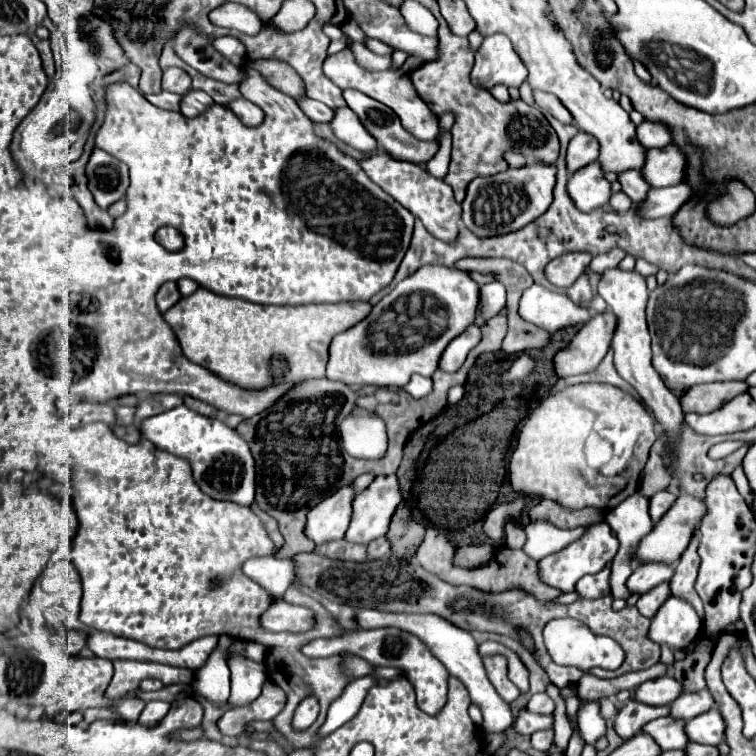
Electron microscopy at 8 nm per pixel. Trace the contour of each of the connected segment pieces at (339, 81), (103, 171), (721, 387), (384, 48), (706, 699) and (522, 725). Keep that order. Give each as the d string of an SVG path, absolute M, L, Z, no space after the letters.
M344 48L344 50L332 54L332 56L328 56L328 58L324 60L324 74L326 74L336 86L340 86L342 90L352 88L352 90L358 90L358 92L362 92L362 94L366 94L366 96L372 96L374 100L378 100L378 102L390 106L390 108L398 114L398 118L400 118L404 130L408 130L414 138L418 138L418 140L432 140L430 136L436 136L436 134L438 134L436 116L434 116L434 114L430 112L430 108L420 100L420 96L416 94L416 88L412 86L412 80L410 80L410 76L408 76L406 72L370 72L370 70L362 68L362 66L356 62L354 52L352 52L350 48Z
M94 150L86 166L86 176L90 180L90 192L100 208L108 208L126 196L128 166L118 158L112 158L104 150Z
M732 380L732 382L712 382L712 384L700 384L692 386L682 398L682 410L708 414L718 410L722 404L732 400L738 394L744 394L750 386L744 380Z
M366 38L366 40L364 40L364 46L370 48L374 54L378 55L392 54L394 52L388 45L383 42L378 42L378 40L372 40L372 38Z
M706 688L700 692L692 692L692 694L682 692L680 698L676 698L676 702L672 702L670 716L680 718L680 720L692 720L698 714L708 712L712 706L714 706L714 698Z
M520 710L515 728L520 736L532 736L538 730L552 728L552 716L540 716L540 714L530 714L526 710Z

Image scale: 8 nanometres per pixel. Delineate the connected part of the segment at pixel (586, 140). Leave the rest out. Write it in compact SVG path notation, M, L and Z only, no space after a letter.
M578 132L568 144L568 154L566 154L568 172L574 174L582 166L598 160L598 154L600 154L600 144L596 142L596 138L592 138L592 134Z

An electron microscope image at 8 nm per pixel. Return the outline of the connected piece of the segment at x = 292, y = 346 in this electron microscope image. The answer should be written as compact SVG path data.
M198 288L164 312L164 320L176 332L186 358L232 384L262 390L274 384L324 378L332 338L362 322L370 312L370 302L260 306Z

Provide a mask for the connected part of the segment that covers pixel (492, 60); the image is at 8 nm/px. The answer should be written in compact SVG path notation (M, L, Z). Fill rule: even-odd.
M500 32L484 38L480 50L476 50L472 82L490 90L496 84L520 86L524 80L526 66L514 52L510 38Z

